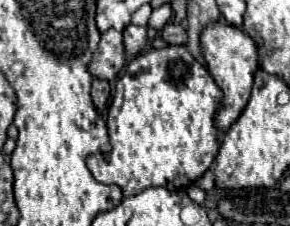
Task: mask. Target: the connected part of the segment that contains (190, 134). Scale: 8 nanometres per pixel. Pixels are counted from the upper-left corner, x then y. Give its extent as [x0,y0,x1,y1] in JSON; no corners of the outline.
[87,45,223,197]

